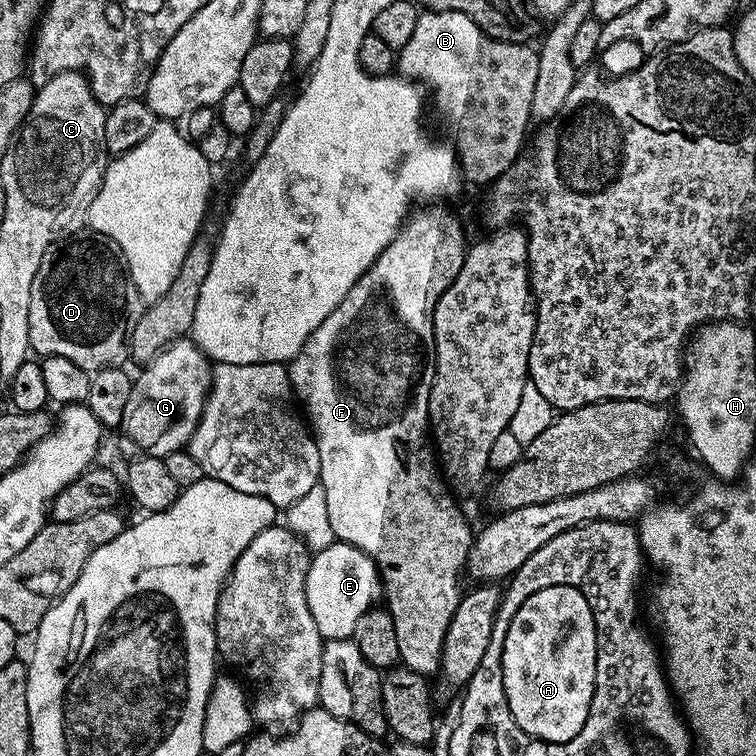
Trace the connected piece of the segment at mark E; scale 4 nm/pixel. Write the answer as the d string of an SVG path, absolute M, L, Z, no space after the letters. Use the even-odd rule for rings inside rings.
M337 542L315 553L308 561L306 606L310 606L314 626L318 626L318 634L325 640L355 637L358 618L377 603L381 592L379 568L366 553L354 546Z

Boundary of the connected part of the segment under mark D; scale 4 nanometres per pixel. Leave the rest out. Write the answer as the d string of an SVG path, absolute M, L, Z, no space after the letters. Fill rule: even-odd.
M88 230L52 244L40 259L38 274L30 290L29 349L40 358L70 358L74 366L82 366L82 370L90 374L123 365L123 360L129 359L128 343L134 334L134 326L138 326L138 318L146 307L141 289L136 289L132 280L135 280L133 273L128 271L120 247L108 236Z

